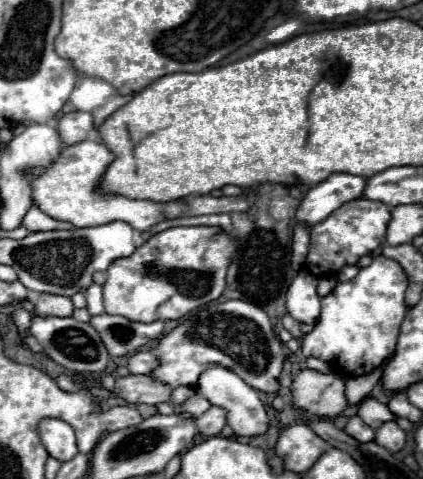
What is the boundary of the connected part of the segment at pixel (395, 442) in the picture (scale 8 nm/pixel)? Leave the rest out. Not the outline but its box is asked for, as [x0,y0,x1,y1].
[375,422,405,452]

